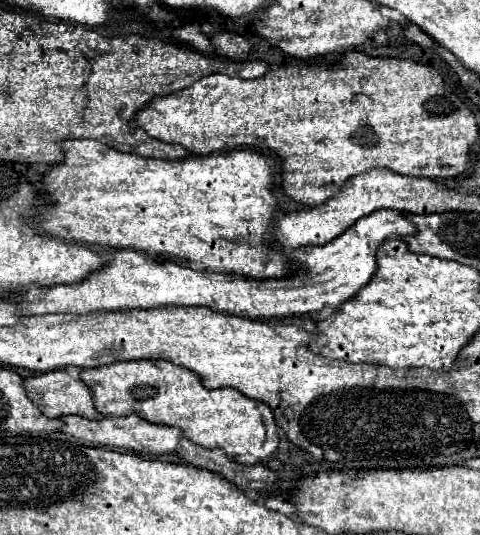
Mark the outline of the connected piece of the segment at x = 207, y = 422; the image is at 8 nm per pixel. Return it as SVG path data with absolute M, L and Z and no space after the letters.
M119 361L97 369L83 369L81 381L93 389L95 405L105 417L125 417L131 413L159 425L175 425L183 429L187 439L209 449L223 449L229 459L241 465L253 465L263 459L263 443L267 427L263 421L265 403L223 387L209 391L201 385L201 377L171 361Z

